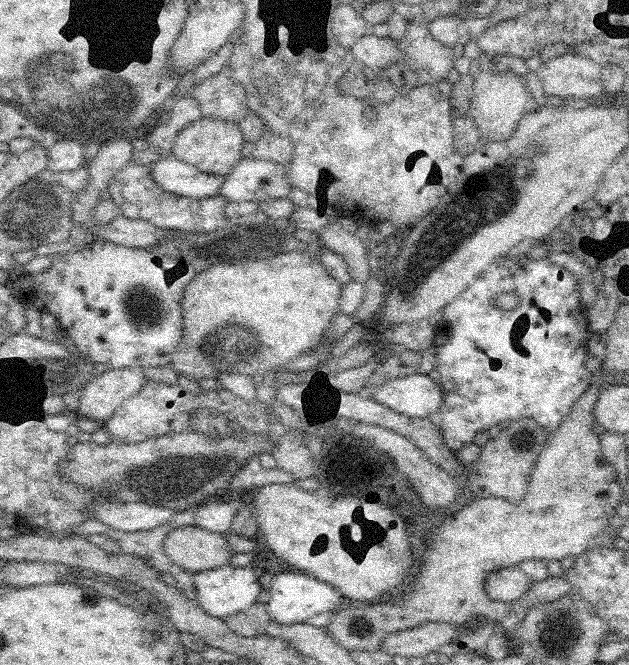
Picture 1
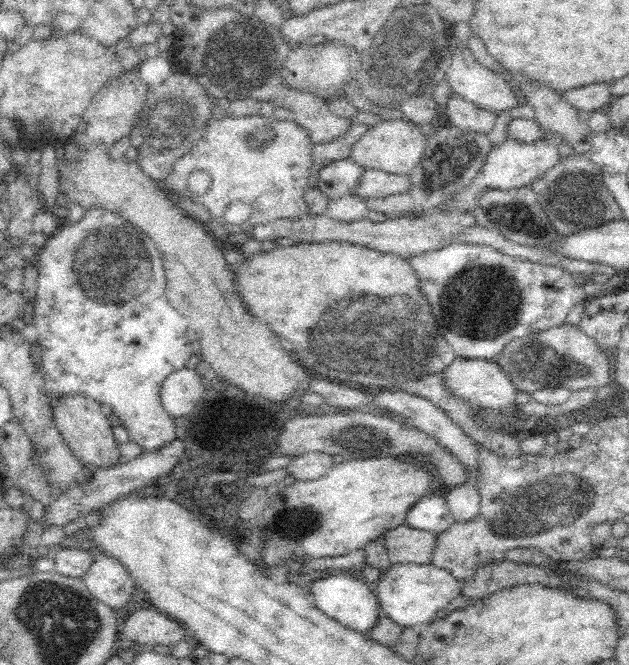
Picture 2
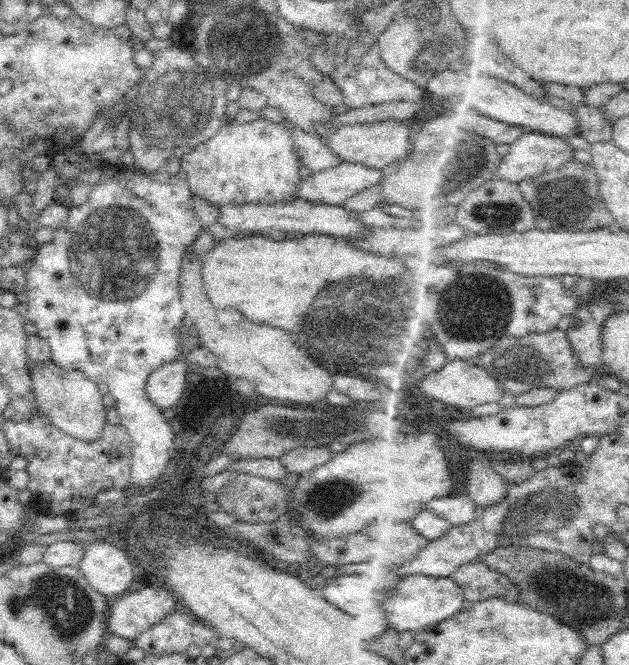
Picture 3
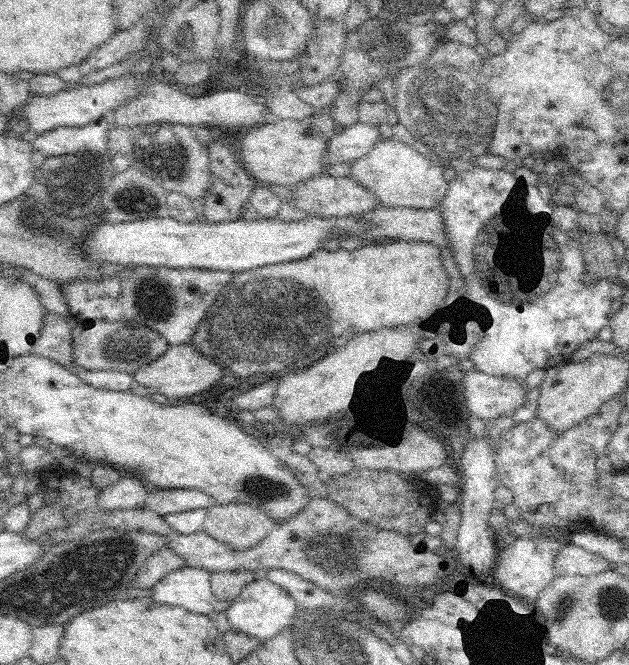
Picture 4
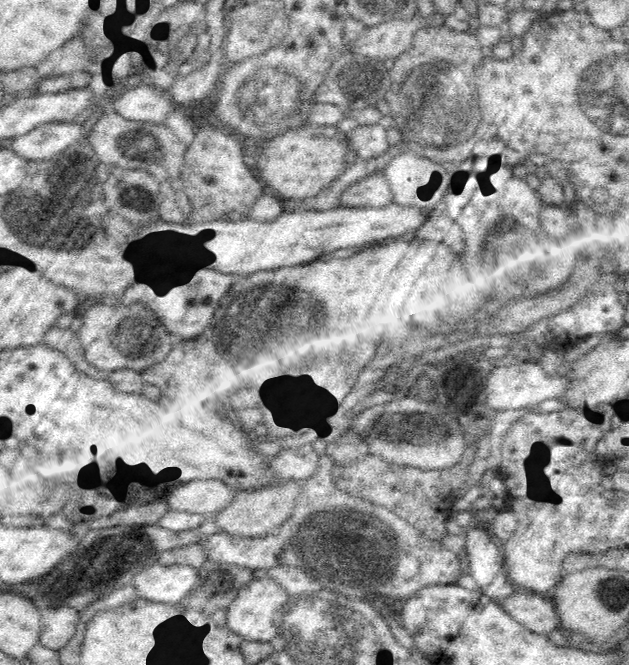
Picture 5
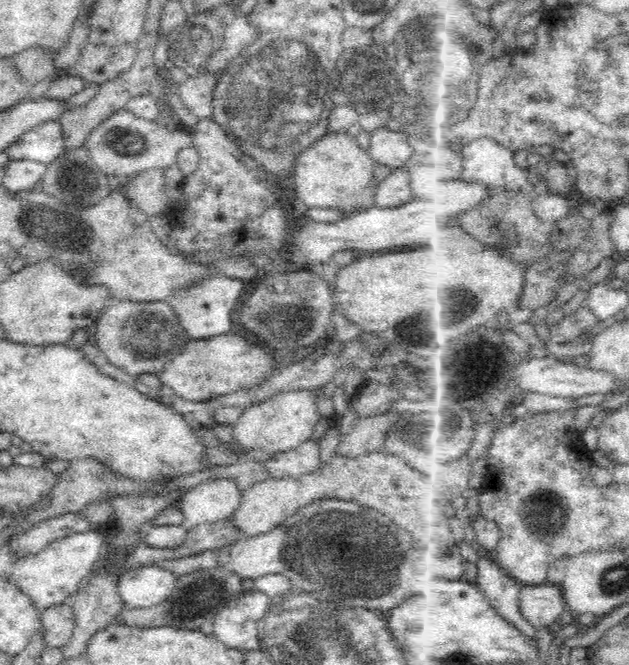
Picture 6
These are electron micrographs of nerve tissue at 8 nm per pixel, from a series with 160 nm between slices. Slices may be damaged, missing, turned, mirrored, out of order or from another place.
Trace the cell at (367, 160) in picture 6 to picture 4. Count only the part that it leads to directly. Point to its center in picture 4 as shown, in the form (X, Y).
(286, 153)

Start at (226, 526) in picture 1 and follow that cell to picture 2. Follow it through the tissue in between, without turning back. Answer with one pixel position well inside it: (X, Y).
(430, 515)

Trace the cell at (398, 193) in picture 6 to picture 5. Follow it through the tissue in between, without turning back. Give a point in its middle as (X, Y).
(374, 190)

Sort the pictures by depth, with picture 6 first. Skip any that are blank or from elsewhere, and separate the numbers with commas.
6, 5, 4, 3, 2, 1

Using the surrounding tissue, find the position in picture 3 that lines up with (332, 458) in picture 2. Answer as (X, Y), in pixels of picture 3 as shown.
(334, 450)

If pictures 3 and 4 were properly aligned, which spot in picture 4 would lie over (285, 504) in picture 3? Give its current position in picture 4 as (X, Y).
(345, 512)

